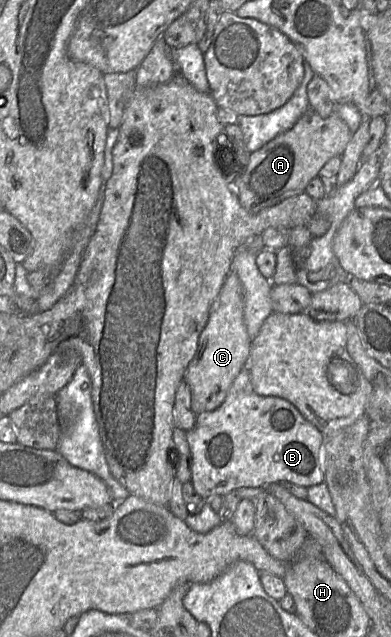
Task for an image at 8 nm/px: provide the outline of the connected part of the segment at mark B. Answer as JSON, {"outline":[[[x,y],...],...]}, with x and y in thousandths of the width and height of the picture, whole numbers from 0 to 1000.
{"outline":[[[621,578],[596,598],[586,609],[583,619],[573,631],[545,645],[527,645],[512,648],[501,655],[501,667],[476,681],[478,692],[491,714],[491,760],[501,772],[532,783],[545,777],[575,779],[583,774],[619,765],[683,765],[683,761],[714,757],[739,757],[754,761],[795,765],[818,760],[829,755],[826,735],[826,710],[824,694],[826,681],[790,661],[785,661],[765,647],[765,644],[739,630],[701,623],[701,622],[665,622],[655,619],[645,609],[639,587],[632,578]]]}

